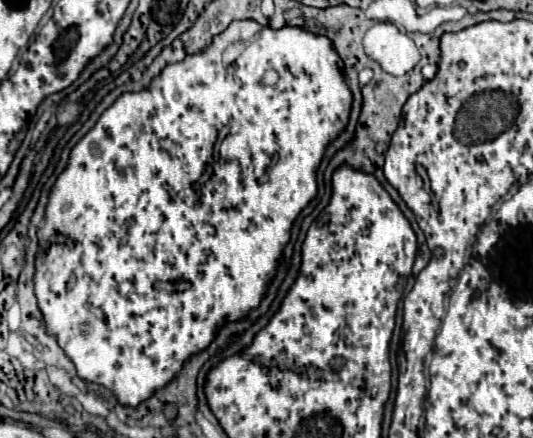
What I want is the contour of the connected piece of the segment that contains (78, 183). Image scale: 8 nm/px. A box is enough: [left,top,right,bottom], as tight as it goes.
[32,20,352,408]

